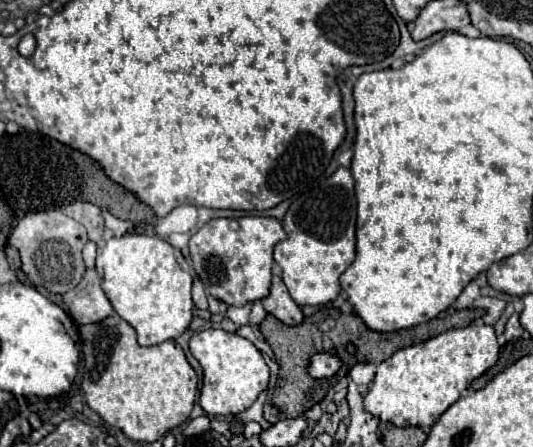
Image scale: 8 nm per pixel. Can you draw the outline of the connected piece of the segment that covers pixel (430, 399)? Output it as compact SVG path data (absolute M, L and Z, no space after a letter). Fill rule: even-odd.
M468 325L464 329L450 329L420 345L400 349L390 359L378 365L378 371L368 389L368 395L364 397L364 409L376 415L381 422L390 422L396 427L406 427L406 423L414 427L430 427L440 419L440 415L452 403L458 401L460 393L468 389L468 385L476 377L480 377L486 369L490 369L496 363L498 351L500 351L500 345L496 341L496 333L492 325Z

